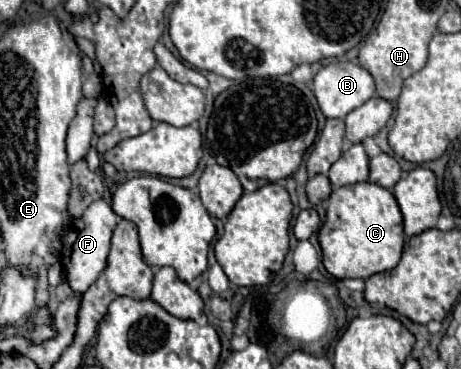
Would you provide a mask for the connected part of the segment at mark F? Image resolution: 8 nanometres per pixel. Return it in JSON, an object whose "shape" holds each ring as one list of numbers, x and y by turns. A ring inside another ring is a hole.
{"shape":[[103,199,93,201,87,211,73,223,71,231,67,233,67,249,65,249,65,259,63,267,67,273,67,281,75,293,85,293,101,275,101,271,107,267,107,255,111,247,111,235,117,227,117,215,113,213,111,205,105,203]]}

